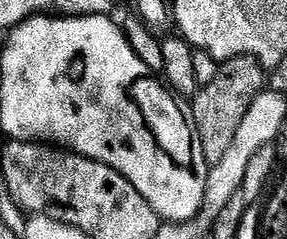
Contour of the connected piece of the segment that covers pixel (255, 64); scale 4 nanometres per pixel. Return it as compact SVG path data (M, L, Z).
M237 56L219 63L216 79L194 93L192 127L207 164L215 164L224 158L228 146L232 146L232 141L236 139L236 129L240 127L240 122L244 122L244 114L248 114L248 106L252 106L267 84L267 69L255 56Z

